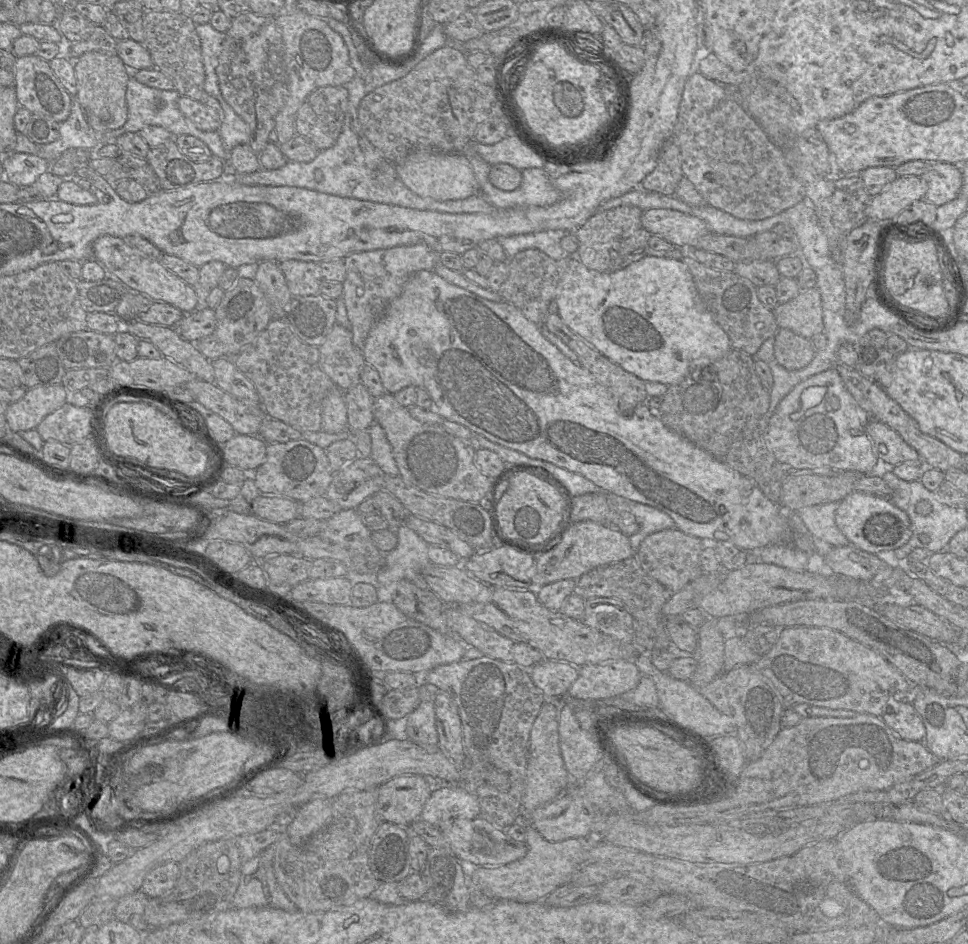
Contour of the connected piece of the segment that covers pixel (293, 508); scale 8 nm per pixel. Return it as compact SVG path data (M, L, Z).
M260 495L252 502L252 514L277 524L300 517L301 502L285 496Z

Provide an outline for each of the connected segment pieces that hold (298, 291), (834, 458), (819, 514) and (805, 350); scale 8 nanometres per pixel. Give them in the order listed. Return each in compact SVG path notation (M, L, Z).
M301 260L279 262L292 296L310 296L320 293L323 277L318 263Z
M831 368L799 383L779 402L768 421L766 443L779 463L797 470L832 468L874 474L878 473L878 456L865 428L870 419L845 387L836 368Z
M830 502L797 511L812 536L833 547L851 545L835 522L835 512L839 504L839 502Z
M779 328L775 334L774 360L788 371L797 371L810 364L816 354L810 339L787 328Z

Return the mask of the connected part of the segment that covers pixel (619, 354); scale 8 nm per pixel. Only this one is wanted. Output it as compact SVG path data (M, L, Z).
M572 256L571 262L561 278L555 296L557 313L562 321L574 333L579 335L584 341L594 349L604 355L613 363L619 365L625 371L632 373L644 382L657 382L670 386L682 381L691 371L692 367L698 366L700 359L718 360L724 357L731 349L731 342L726 332L714 320L712 314L707 309L697 290L694 278L688 266L682 260L676 260L663 256L645 256L644 258L630 264L624 269L602 273L586 268L576 257Z

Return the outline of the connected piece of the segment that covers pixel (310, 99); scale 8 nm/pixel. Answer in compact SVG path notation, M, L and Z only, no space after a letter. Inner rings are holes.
M324 86L311 92L298 110L296 134L309 140L319 151L332 147L344 124L347 112L348 90L345 86Z

